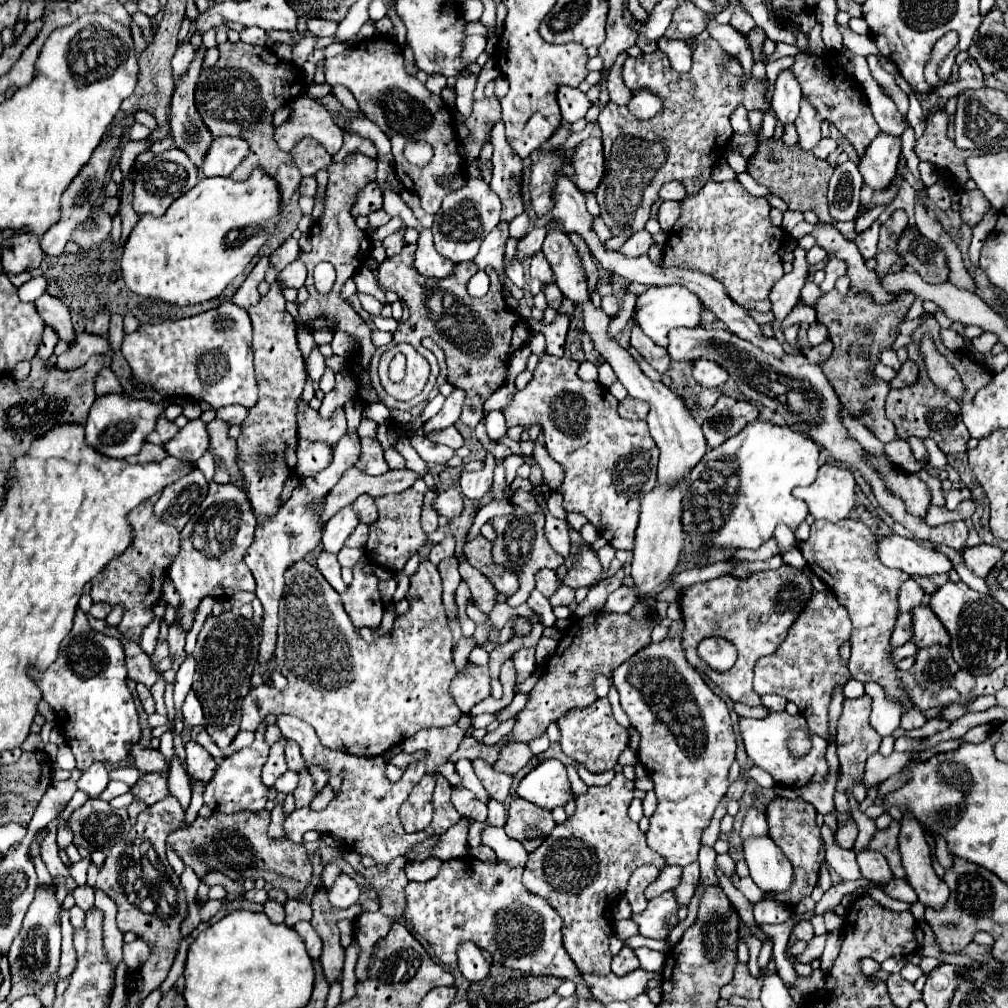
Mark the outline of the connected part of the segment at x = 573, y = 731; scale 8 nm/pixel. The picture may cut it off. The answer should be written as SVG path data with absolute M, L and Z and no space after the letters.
M598 699L590 707L568 711L558 721L558 727L562 733L562 751L574 761L582 763L592 773L604 773L614 769L614 765L618 763L618 755L628 747L628 731L616 723L608 699Z

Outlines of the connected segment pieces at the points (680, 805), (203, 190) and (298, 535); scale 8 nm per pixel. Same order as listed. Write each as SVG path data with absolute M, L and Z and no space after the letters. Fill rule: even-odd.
M682 621L678 623L672 623L670 631L672 631L672 637L668 637L666 641L662 643L650 643L644 651L636 653L632 659L628 659L626 663L622 663L618 669L614 669L614 687L616 691L620 693L620 703L622 703L622 709L628 713L630 717L630 723L636 727L636 731L640 733L640 749L638 749L638 759L640 763L648 769L650 777L654 779L654 785L656 785L656 797L658 797L658 807L654 811L654 815L650 817L650 829L646 833L646 839L648 839L648 847L652 847L656 853L660 853L668 865L688 865L697 861L698 852L700 848L700 839L704 831L704 827L710 823L710 817L718 805L718 801L724 797L726 789L728 789L728 769L732 765L732 761L736 759L734 753L736 753L736 739L734 739L734 731L732 731L732 723L730 723L730 713L728 713L728 707L726 703L712 693L712 689L704 683L704 679L700 677L700 673L696 669L690 667L690 663L686 663L686 657L684 657L684 649L680 645L680 635L682 635Z
M256 167L246 181L234 181L230 177L202 177L200 183L194 189L190 189L184 197L178 197L170 205L170 209L166 211L166 215L162 215L162 217L142 215L140 217L140 221L134 227L134 231L130 233L130 239L124 245L124 253L122 253L122 277L124 277L126 285L128 285L128 289L134 291L136 295L156 297L156 299L162 299L162 301L168 301L168 303L174 303L174 305L196 305L196 303L204 303L204 301L210 301L214 297L220 297L220 293L226 289L226 285L230 285L232 279L238 277L246 269L246 265L252 261L252 257L260 251L260 247L274 233L276 225L280 223L280 213L282 213L282 207L280 207L280 187L278 187L276 179L272 179L262 167Z
M344 433L344 437L334 445L334 461L320 471L314 477L302 479L300 485L294 489L292 497L280 507L278 515L268 519L266 523L260 523L256 527L256 537L246 551L246 565L250 567L254 579L256 579L256 597L264 605L264 621L262 621L262 641L260 641L260 657L258 663L266 665L276 651L276 623L278 623L278 605L284 595L284 571L292 567L292 563L298 563L308 553L312 553L320 545L320 535L324 529L322 523L322 505L332 491L332 487L340 481L340 475L352 467L360 457L360 437L358 433ZM312 507L312 509L310 509Z

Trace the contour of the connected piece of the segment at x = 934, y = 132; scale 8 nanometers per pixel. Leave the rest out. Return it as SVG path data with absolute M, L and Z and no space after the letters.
M938 109L936 113L926 117L926 129L922 137L916 141L914 153L922 159L938 167L940 171L952 175L952 185L962 187L970 175L964 167L966 159L975 155L984 154L982 151L959 149L953 140L948 137L948 123L950 115L944 109Z

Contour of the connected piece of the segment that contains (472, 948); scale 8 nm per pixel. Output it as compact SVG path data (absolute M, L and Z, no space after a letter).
M466 941L460 945L458 969L470 983L478 983L486 979L490 973L490 965L484 961L482 951L472 941Z

